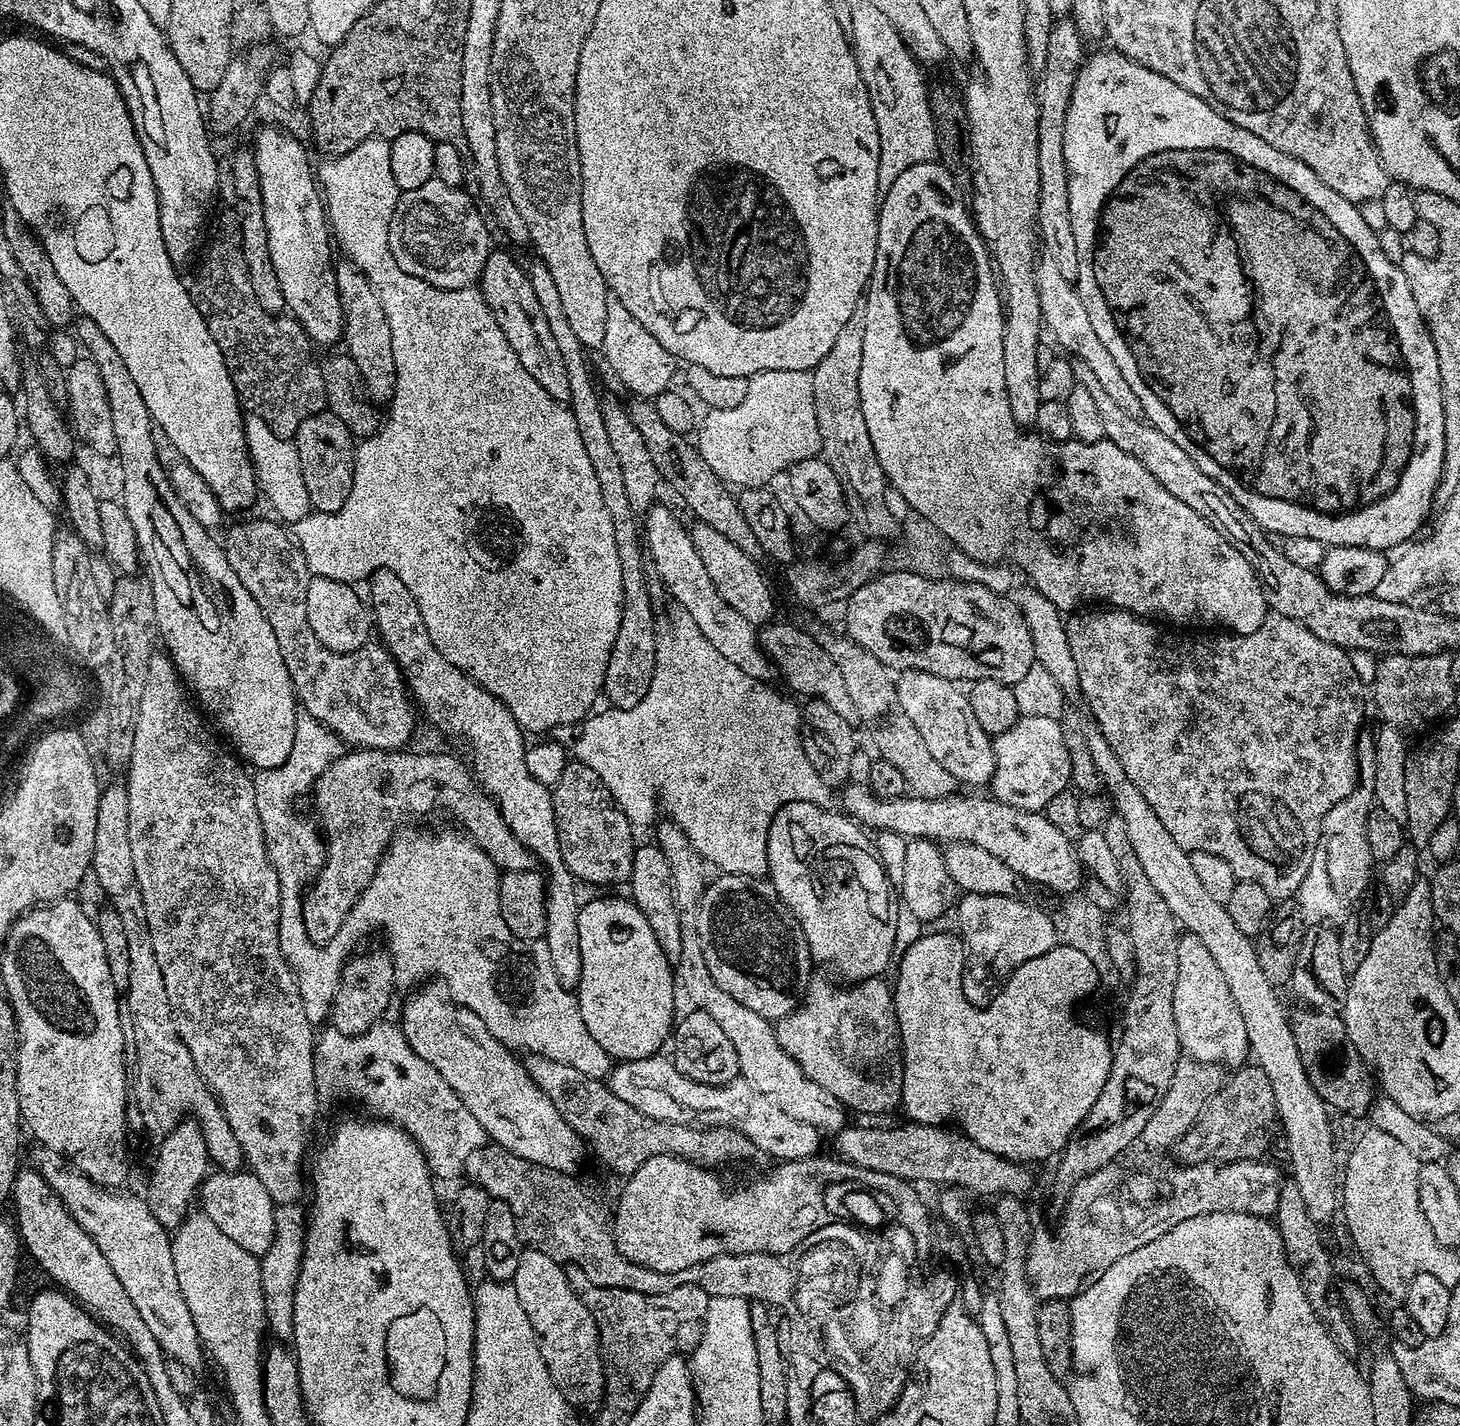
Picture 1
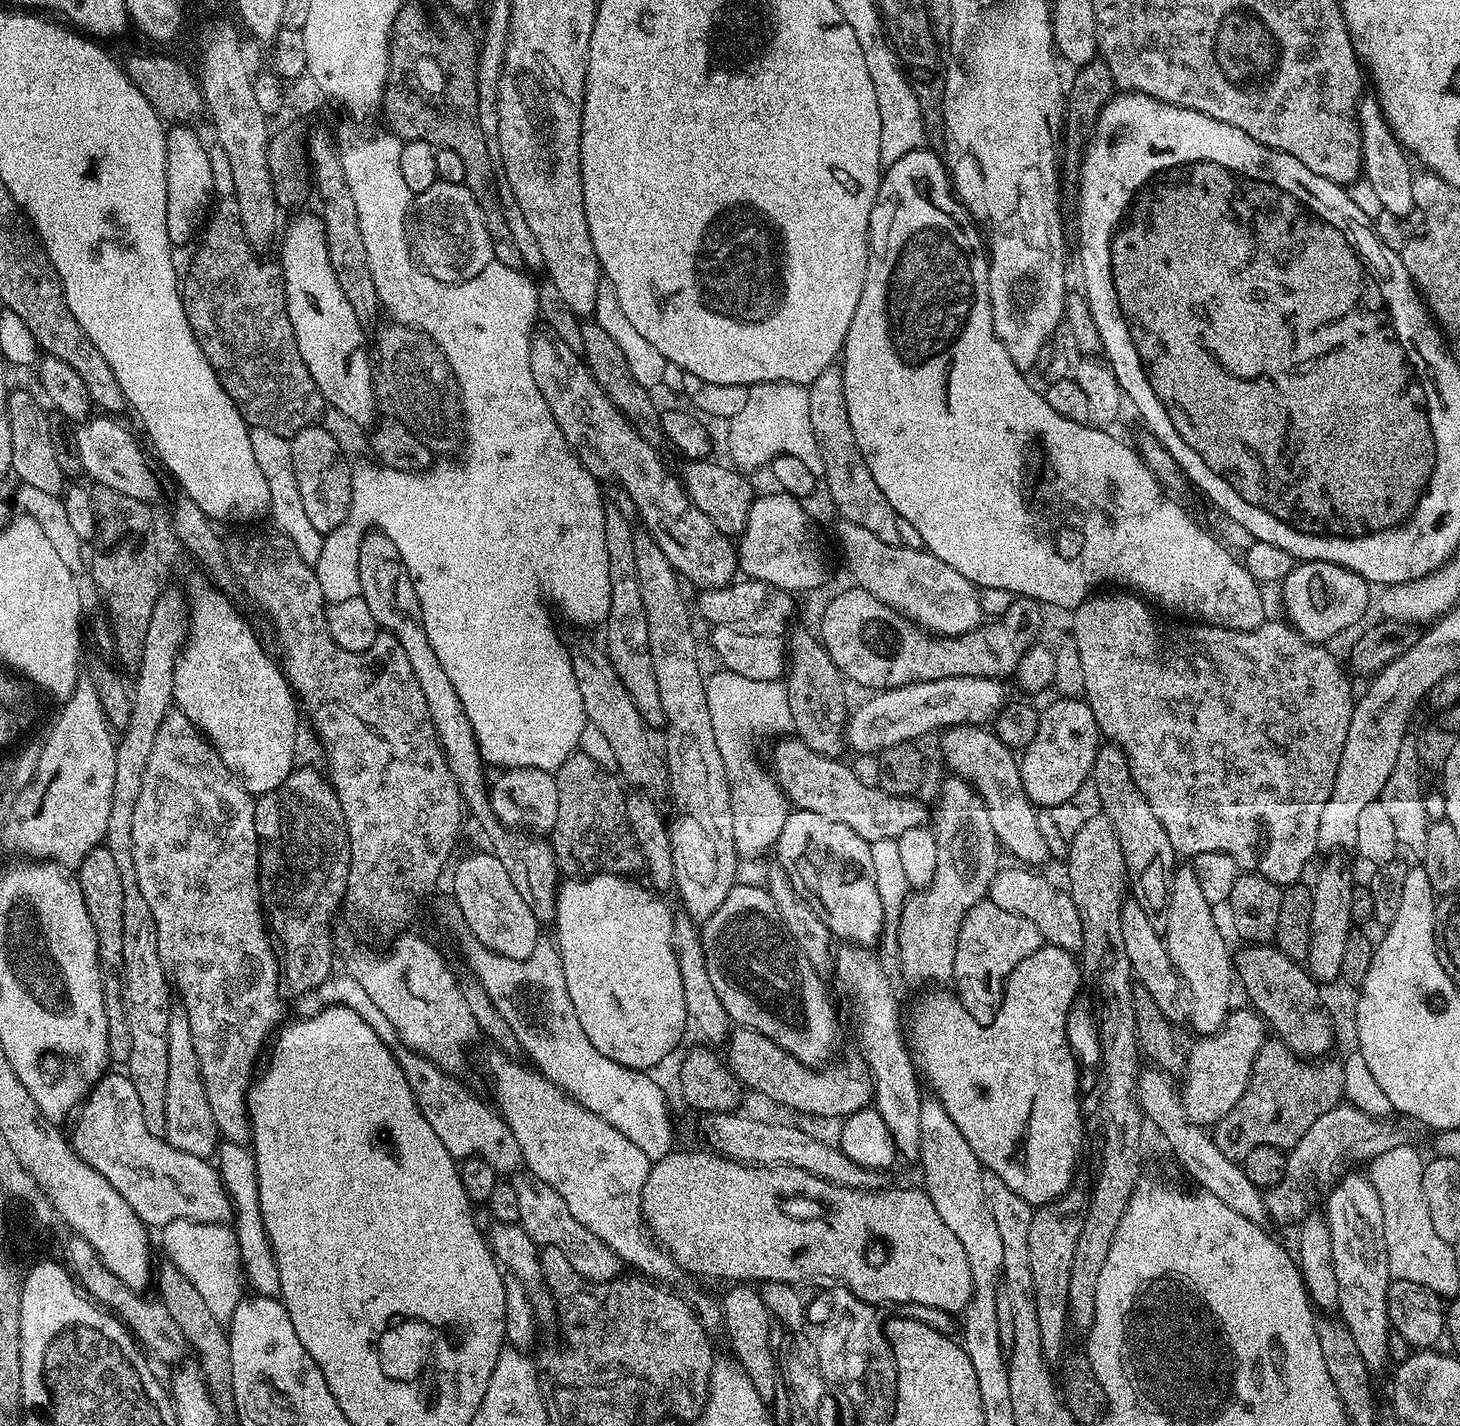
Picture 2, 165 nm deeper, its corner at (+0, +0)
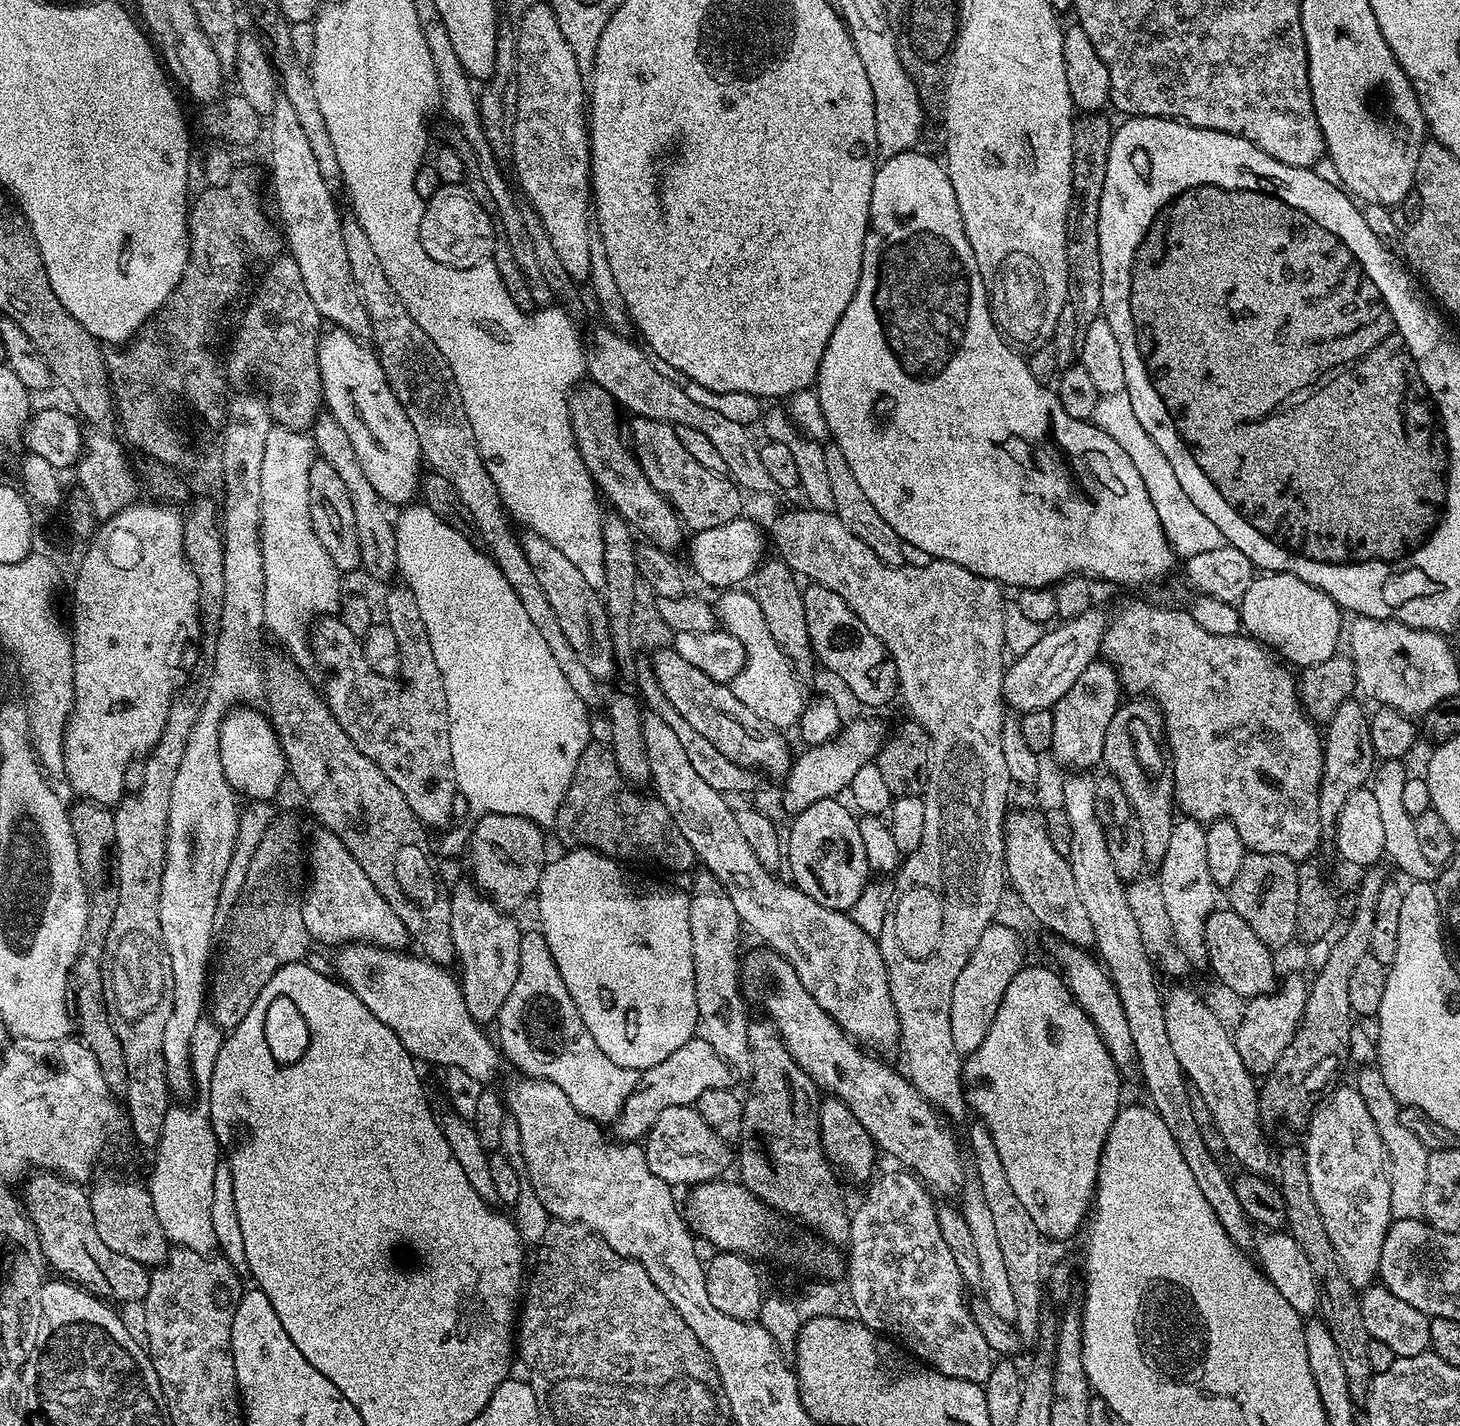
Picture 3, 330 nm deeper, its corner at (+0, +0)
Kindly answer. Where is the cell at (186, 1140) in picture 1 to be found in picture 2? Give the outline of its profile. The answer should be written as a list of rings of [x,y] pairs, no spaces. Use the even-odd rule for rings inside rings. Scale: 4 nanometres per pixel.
[[[176,1006],[168,1013],[168,1041],[166,1042],[166,1130],[163,1137],[170,1146],[195,1156],[211,1157],[218,1147],[218,1133],[214,1114],[210,1114],[210,1098],[206,1098],[206,1086],[202,1082],[202,1070],[198,1066],[198,1053],[194,1050],[194,1034],[190,1034],[190,1022],[183,1007]]]

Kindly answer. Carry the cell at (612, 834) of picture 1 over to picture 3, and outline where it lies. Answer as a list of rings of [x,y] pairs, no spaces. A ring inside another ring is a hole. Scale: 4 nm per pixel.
[[[589,742],[586,750],[582,750],[582,758],[578,758],[578,766],[574,766],[574,778],[570,778],[570,786],[556,811],[554,831],[565,844],[563,847],[568,850],[590,848],[593,852],[600,852],[614,861],[627,862],[629,865],[653,864],[656,868],[669,868],[672,872],[691,873],[692,864],[697,863],[696,855],[690,842],[686,842],[686,837],[682,835],[682,830],[678,830],[678,822],[674,822],[670,810],[666,810],[655,794],[643,796],[642,791],[633,787],[618,768],[609,745],[596,743]]]

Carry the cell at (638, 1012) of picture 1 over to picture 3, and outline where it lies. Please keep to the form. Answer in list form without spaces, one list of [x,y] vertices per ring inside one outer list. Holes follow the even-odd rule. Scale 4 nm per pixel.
[[[573,848],[563,853],[556,861],[548,862],[541,874],[540,884],[534,893],[536,908],[540,911],[539,931],[546,938],[546,946],[550,946],[550,954],[554,954],[554,962],[558,966],[558,974],[562,974],[562,982],[566,982],[566,990],[570,990],[570,998],[574,998],[574,1006],[578,1006],[578,1014],[582,1014],[582,1022],[586,1022],[586,1030],[598,1042],[598,1050],[610,1058],[610,1062],[618,1062],[618,1066],[643,1070],[658,1066],[658,1062],[670,1058],[674,1050],[686,1046],[696,1036],[696,1019],[698,1018],[698,1002],[694,998],[694,954],[690,938],[690,896],[680,888],[667,888],[656,880],[639,880],[627,867],[600,852],[590,848]]]

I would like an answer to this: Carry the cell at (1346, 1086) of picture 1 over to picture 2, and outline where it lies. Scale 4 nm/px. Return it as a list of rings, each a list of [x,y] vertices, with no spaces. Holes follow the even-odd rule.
[[[1271,943],[1252,944],[1244,946],[1240,953],[1238,951],[1235,953],[1234,972],[1238,977],[1239,987],[1241,984],[1245,994],[1248,995],[1247,1003],[1264,1017],[1265,1025],[1271,1031],[1272,1028],[1276,1031],[1273,1033],[1293,1054],[1301,1058],[1320,1058],[1329,1053],[1327,1050],[1331,1048],[1334,1040],[1331,1015],[1323,1006],[1318,994],[1320,988],[1317,981],[1313,980],[1312,973],[1303,963],[1286,958],[1286,954],[1282,954]]]

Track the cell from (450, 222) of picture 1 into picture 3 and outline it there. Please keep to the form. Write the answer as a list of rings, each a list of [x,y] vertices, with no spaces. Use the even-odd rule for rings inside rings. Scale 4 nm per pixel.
[[[441,184],[426,201],[420,223],[420,241],[422,250],[426,250],[434,262],[451,268],[480,264],[491,257],[497,239],[498,228],[493,217],[464,184]]]

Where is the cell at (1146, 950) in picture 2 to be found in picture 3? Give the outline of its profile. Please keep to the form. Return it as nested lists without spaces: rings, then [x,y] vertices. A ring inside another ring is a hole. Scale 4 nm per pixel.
[[[1172,988],[1169,992],[1167,989],[1163,993],[1163,998],[1166,1035],[1170,1038],[1170,1050],[1174,1050],[1174,1058],[1178,1058],[1178,1066],[1182,1066],[1186,1080],[1194,1089],[1195,1095],[1200,1096],[1202,1102],[1206,1102],[1207,1108],[1210,1109],[1210,1118],[1214,1118],[1214,1126],[1218,1134],[1222,1134],[1224,1152],[1232,1155],[1241,1164],[1240,1168],[1245,1173],[1267,1173],[1273,1167],[1274,1156],[1273,1153],[1268,1153],[1268,1140],[1264,1137],[1265,1129],[1260,1119],[1258,1084],[1238,1055],[1233,1033],[1228,1026],[1218,1020],[1213,1005],[1207,999],[1199,1000],[1190,989]]]

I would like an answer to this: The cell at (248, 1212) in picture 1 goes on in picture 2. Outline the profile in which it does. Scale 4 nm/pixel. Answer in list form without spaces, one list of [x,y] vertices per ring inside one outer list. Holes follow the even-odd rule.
[[[123,1071],[110,1072],[101,1075],[92,1085],[71,1121],[70,1145],[73,1152],[82,1157],[98,1174],[102,1174],[102,1178],[106,1178],[106,1182],[110,1182],[110,1186],[114,1186],[114,1190],[118,1190],[118,1194],[126,1198],[126,1202],[130,1202],[134,1214],[138,1214],[138,1218],[146,1226],[160,1230],[165,1224],[175,1220],[193,1220],[199,1224],[228,1224],[233,1219],[232,1200],[220,1177],[219,1167],[205,1157],[170,1146],[163,1136],[150,1134],[150,1130],[146,1130],[146,1121],[142,1118],[142,1106],[138,1102],[134,1082]]]

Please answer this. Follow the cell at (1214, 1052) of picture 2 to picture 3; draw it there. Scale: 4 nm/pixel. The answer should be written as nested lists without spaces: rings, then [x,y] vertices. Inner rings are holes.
[[[1300,974],[1285,975],[1282,986],[1277,987],[1276,991],[1253,996],[1247,1001],[1244,1015],[1234,1028],[1234,1039],[1238,1055],[1253,1077],[1263,1078],[1271,1072],[1278,1058],[1282,1058],[1282,1050],[1290,1046],[1294,1034],[1300,1029],[1310,987],[1309,981],[1303,978]]]

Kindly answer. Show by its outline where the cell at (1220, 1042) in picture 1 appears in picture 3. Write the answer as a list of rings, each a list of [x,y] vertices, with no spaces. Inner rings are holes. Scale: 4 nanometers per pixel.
[[[1177,819],[1170,830],[1170,850],[1166,850],[1166,858],[1158,866],[1158,883],[1163,901],[1166,902],[1167,913],[1170,914],[1172,939],[1186,958],[1188,955],[1190,963],[1201,966],[1208,963],[1204,945],[1204,923],[1218,907],[1218,887],[1211,880],[1207,866],[1205,829],[1205,825],[1199,820]]]

